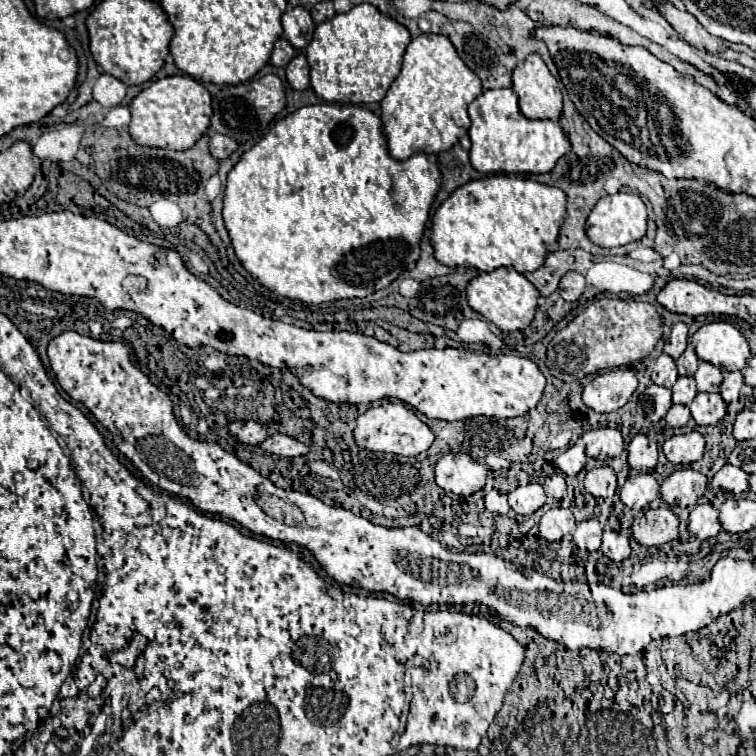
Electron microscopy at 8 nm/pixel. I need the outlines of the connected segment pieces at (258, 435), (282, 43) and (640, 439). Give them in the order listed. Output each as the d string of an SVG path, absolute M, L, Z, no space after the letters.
M233 421L227 425L227 431L239 441L251 445L259 445L269 437L269 429L261 421Z
M281 37L281 39L275 43L275 47L273 47L271 63L273 63L275 67L285 67L295 55L297 55L297 49L295 49L285 37Z
M639 433L629 443L629 467L637 471L651 471L657 465L657 443Z

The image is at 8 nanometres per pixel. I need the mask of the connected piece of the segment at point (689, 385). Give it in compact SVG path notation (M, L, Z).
M679 377L677 383L671 387L671 391L673 391L673 403L689 405L693 401L693 397L697 395L695 379L693 377Z

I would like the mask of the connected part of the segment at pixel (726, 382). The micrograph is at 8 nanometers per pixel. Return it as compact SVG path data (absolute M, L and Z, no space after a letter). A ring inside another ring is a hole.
M741 371L725 373L725 379L723 379L723 383L721 383L721 397L725 399L725 403L737 401L737 399L739 399L739 395L741 395L743 385L745 385L745 381L743 381Z

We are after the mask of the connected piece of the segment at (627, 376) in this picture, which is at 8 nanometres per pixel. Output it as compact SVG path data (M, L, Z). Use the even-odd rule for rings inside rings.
M631 369L605 371L585 385L583 403L597 413L611 413L631 399L637 385L637 375Z

